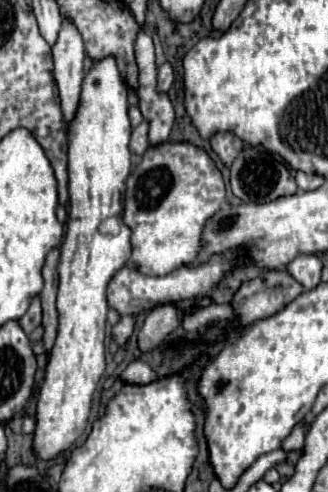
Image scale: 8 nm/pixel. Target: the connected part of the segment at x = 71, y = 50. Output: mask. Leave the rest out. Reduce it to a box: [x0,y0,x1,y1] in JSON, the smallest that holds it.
[52,17,86,123]

